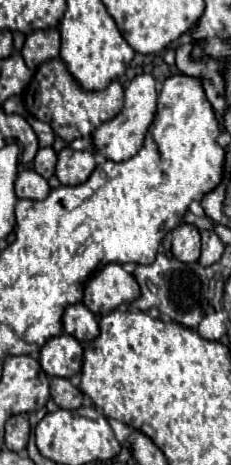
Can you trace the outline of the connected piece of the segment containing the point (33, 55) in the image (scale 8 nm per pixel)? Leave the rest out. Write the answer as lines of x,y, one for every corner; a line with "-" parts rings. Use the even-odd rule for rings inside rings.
57,29
35,31
35,33
27,35
21,55
23,55
27,67
31,67
31,71
35,71
47,59
59,57
59,47
61,47
61,37
59,37

